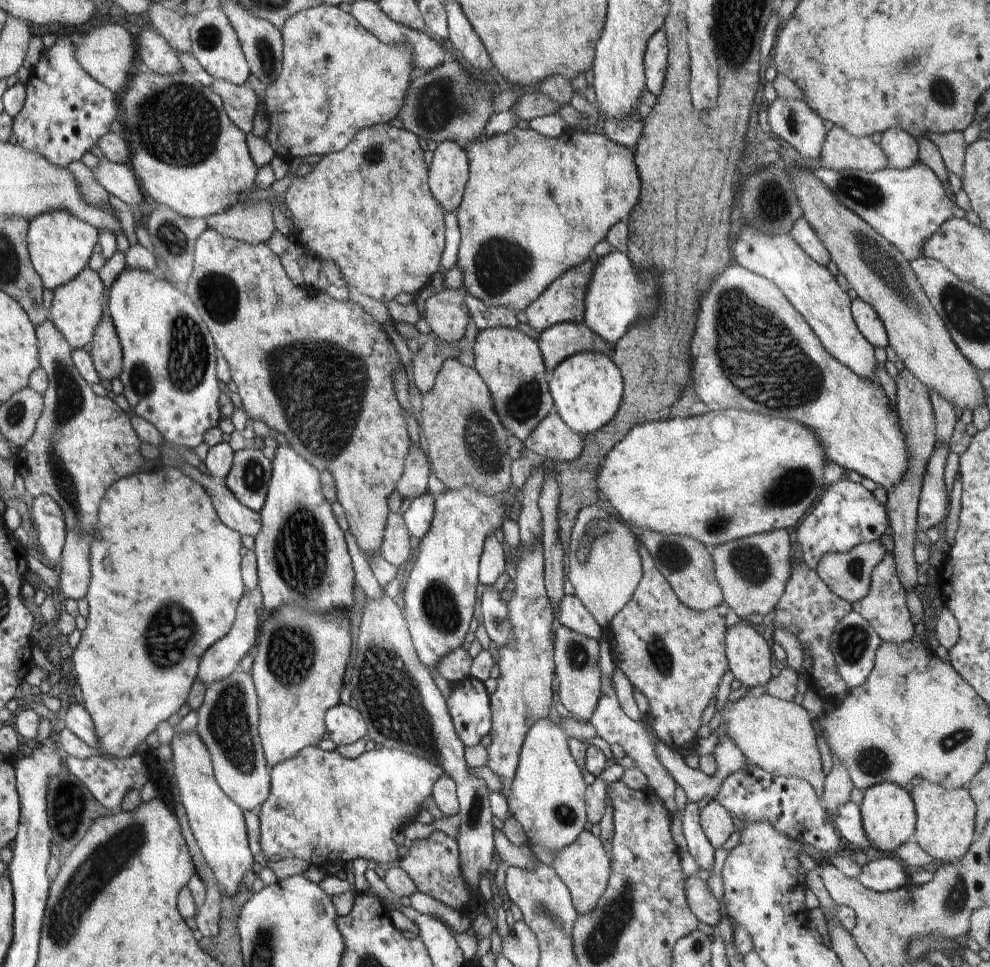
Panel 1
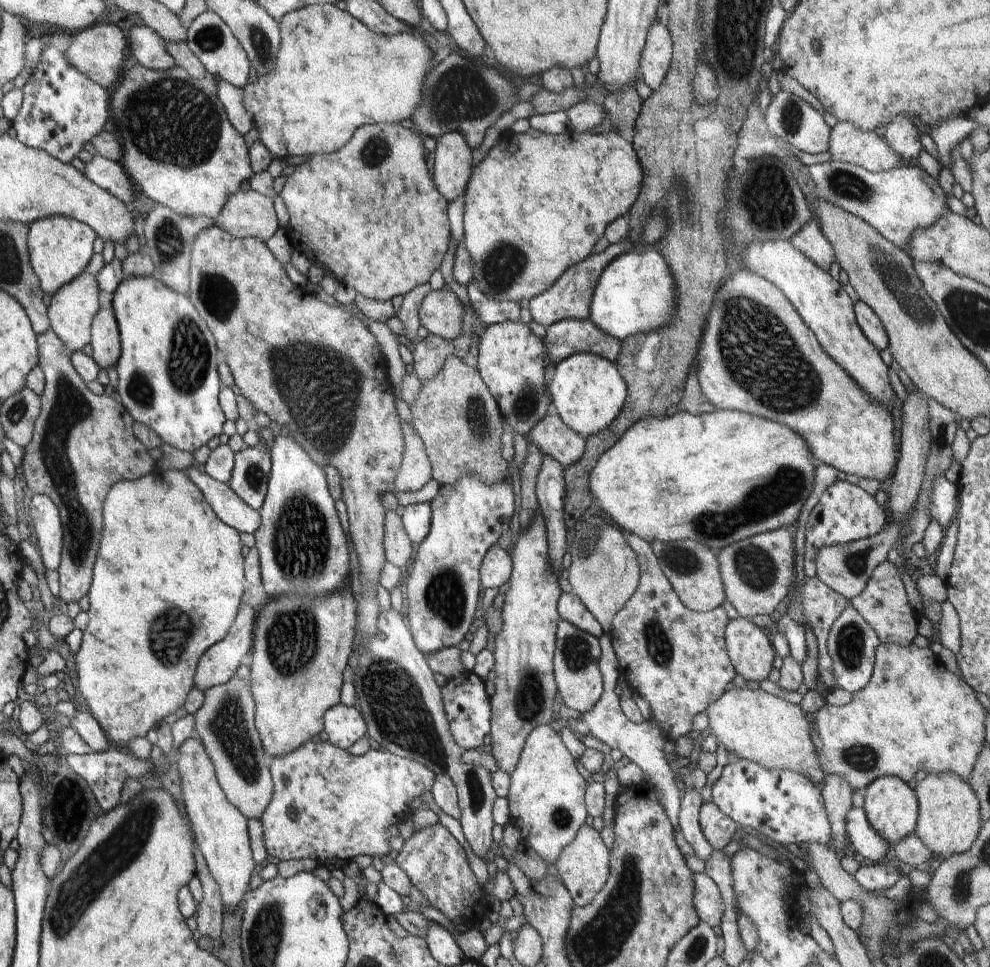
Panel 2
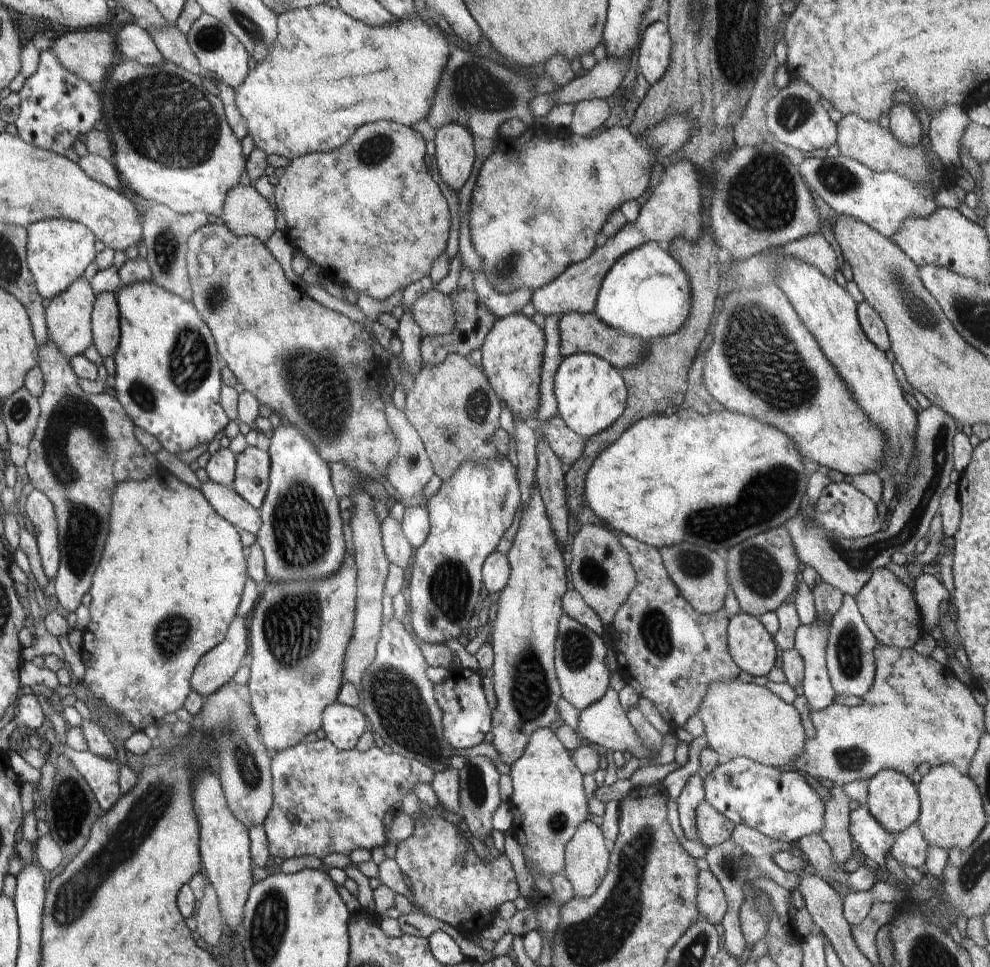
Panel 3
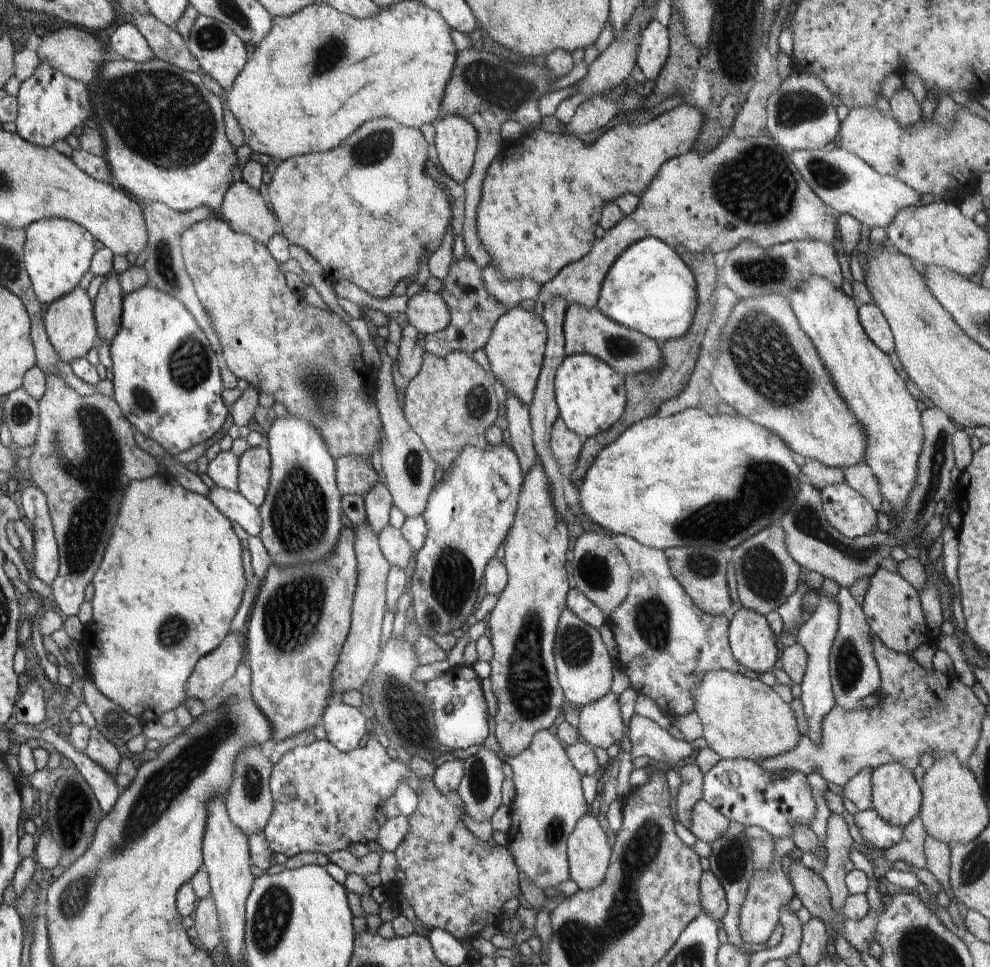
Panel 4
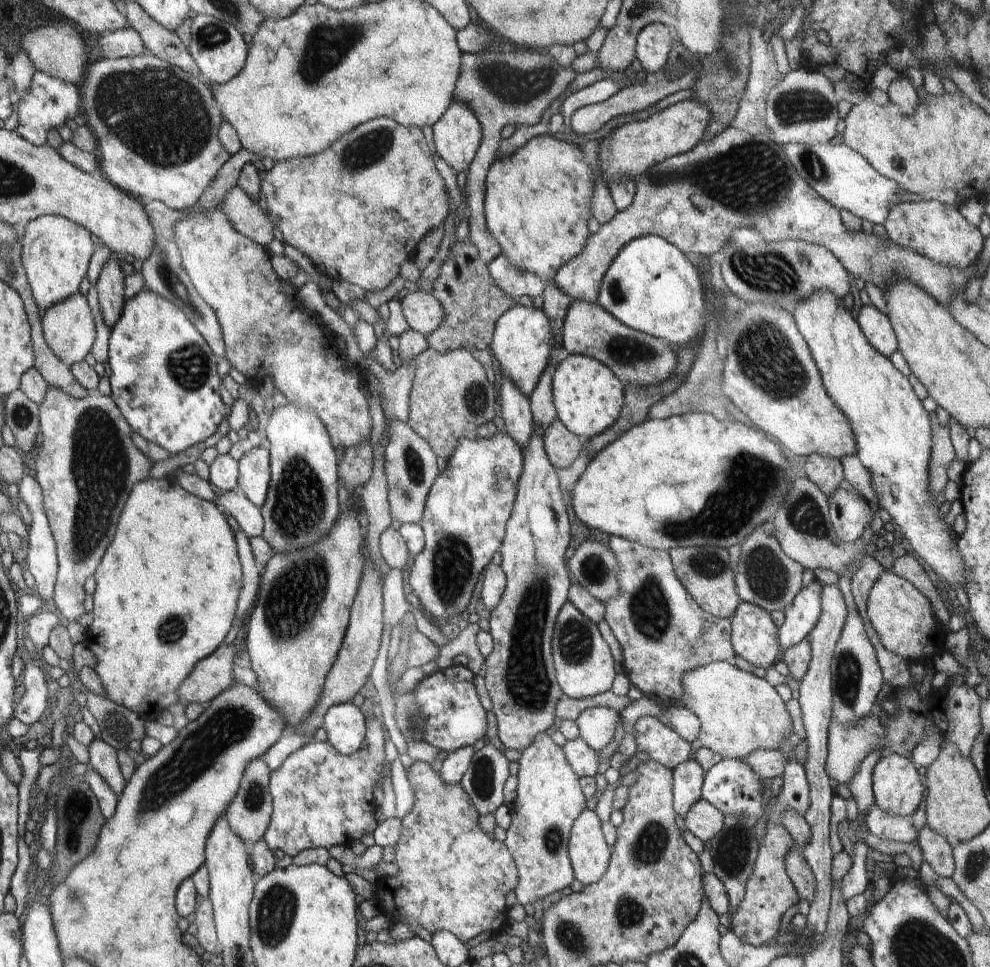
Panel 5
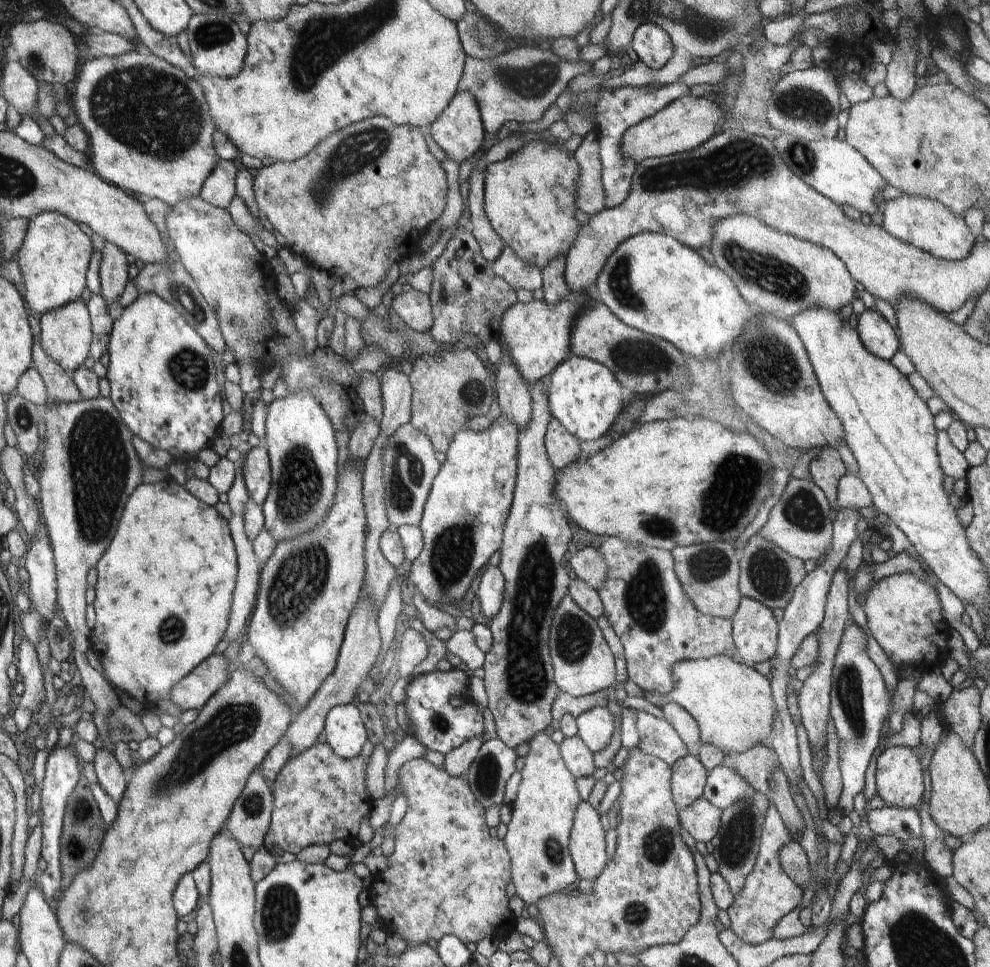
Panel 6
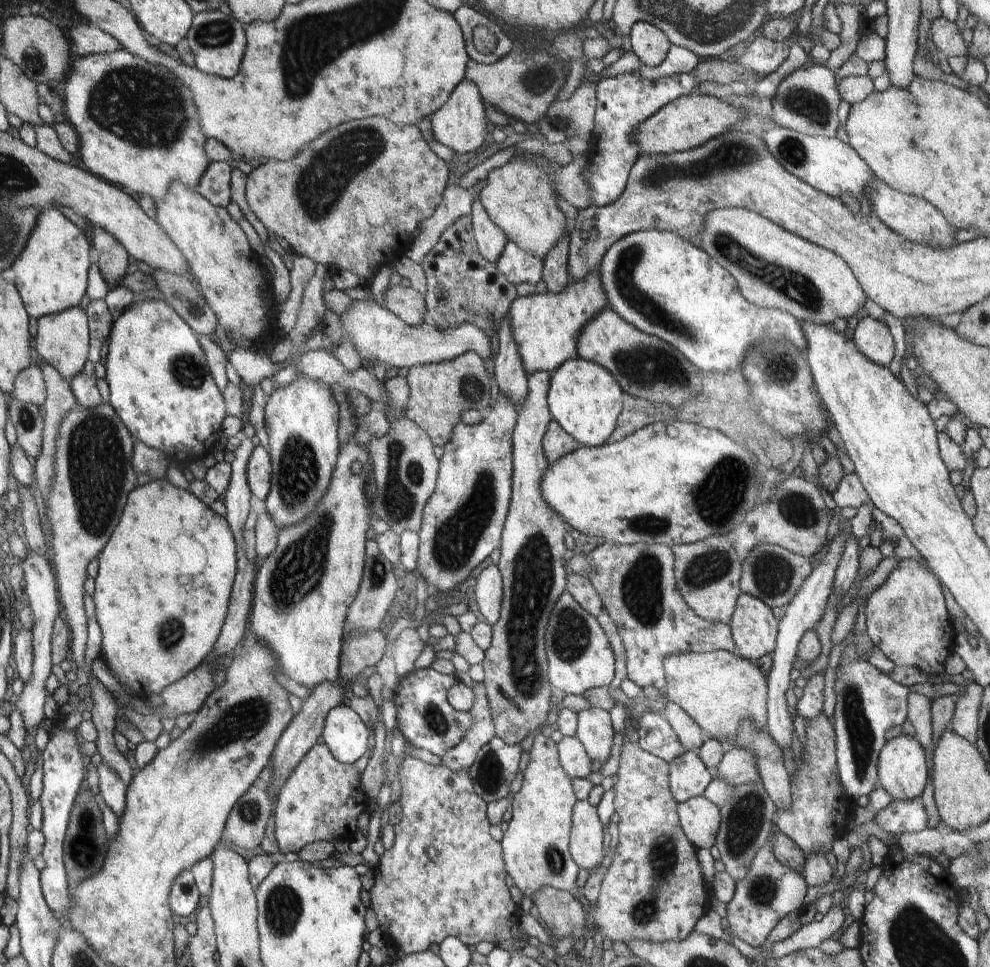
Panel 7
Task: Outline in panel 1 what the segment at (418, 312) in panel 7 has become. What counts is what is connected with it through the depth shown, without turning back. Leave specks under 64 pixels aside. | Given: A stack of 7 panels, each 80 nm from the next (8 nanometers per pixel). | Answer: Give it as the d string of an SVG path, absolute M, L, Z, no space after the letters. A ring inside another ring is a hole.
M448 288L437 291L426 299L423 315L432 329L432 337L449 345L456 345L457 341L465 338L464 332L471 317L463 292Z

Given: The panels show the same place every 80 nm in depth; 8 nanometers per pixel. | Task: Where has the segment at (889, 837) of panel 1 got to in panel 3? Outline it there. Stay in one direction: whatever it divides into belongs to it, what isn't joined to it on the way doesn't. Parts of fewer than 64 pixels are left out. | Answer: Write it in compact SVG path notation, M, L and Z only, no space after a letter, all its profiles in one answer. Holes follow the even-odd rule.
M882 770L868 781L868 802L866 808L870 815L886 832L898 835L908 826L918 821L920 815L920 798L917 786L896 770Z

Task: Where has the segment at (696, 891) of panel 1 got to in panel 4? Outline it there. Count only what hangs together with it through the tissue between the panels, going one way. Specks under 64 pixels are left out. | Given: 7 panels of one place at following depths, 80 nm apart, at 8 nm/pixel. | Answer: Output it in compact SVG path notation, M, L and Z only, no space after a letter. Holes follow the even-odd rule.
M711 871L703 872L700 878L700 902L702 910L712 920L720 920L728 912L728 902L722 884Z

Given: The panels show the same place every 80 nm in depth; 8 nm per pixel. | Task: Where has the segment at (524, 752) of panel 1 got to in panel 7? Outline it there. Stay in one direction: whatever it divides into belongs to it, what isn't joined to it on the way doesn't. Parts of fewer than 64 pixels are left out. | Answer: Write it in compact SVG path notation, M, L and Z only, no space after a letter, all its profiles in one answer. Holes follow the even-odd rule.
M536 733L522 788L513 794L511 820L500 843L505 870L524 896L531 898L532 892L540 890L542 886L571 894L576 891L580 868L570 855L569 839L572 808L578 800L572 779L560 765L557 744L542 733Z

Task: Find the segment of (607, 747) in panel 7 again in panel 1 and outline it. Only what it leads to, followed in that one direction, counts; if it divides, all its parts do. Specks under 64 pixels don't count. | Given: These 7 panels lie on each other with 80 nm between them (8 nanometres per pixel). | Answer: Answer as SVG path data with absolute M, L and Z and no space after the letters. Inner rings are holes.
M607 637L599 641L599 667L602 679L601 695L596 705L596 710L589 720L590 724L596 729L597 736L606 740L608 744L620 744L622 746L626 755L635 760L638 768L646 775L646 778L649 780L648 786L651 787L659 801L663 802L670 815L672 817L678 816L680 813L676 809L676 800L674 799L676 782L655 753L655 744L660 740L643 722L632 720L619 705L613 684L611 683L613 672L617 666L615 665L615 658Z

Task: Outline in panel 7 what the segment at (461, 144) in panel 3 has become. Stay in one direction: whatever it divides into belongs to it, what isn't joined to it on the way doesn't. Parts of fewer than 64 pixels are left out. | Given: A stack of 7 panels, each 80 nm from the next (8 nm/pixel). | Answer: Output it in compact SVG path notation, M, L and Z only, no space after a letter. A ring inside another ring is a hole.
M462 80L444 106L436 110L430 117L432 133L438 143L448 146L456 154L468 154L468 152L477 152L481 148L488 147L490 144L489 121L485 114L484 100L480 95L480 90L474 82Z

